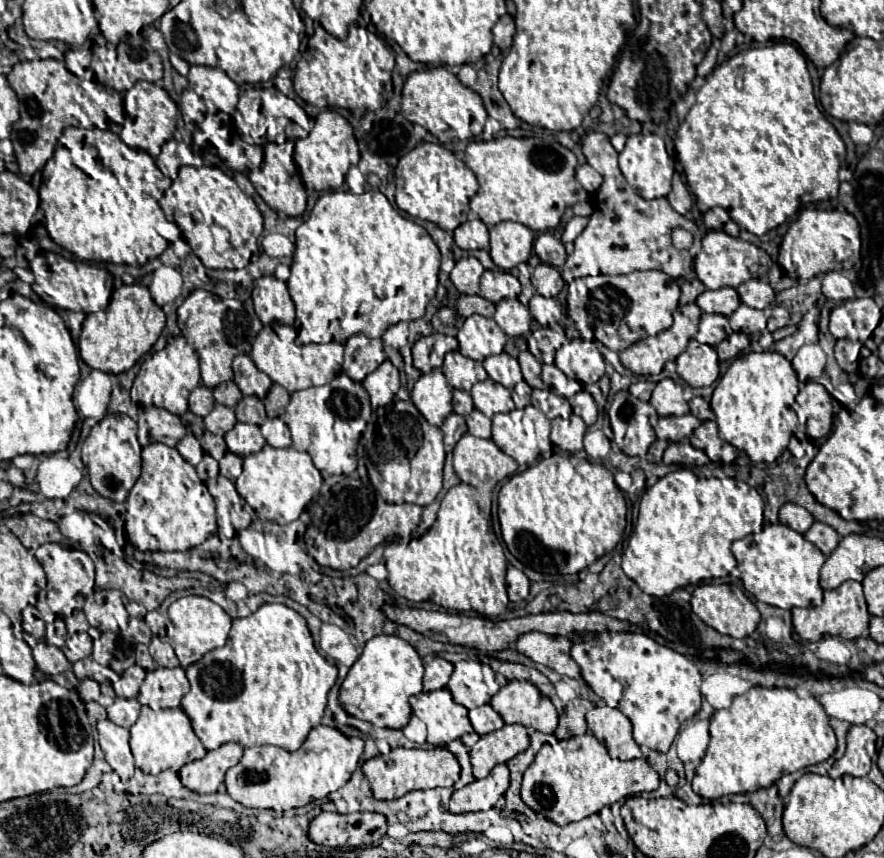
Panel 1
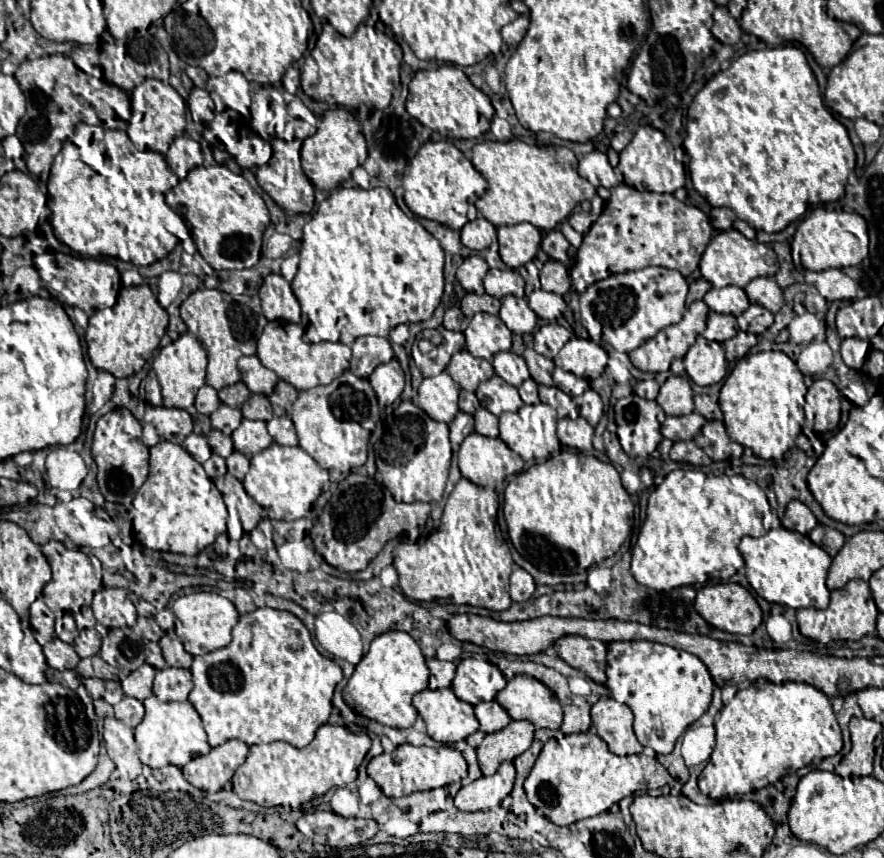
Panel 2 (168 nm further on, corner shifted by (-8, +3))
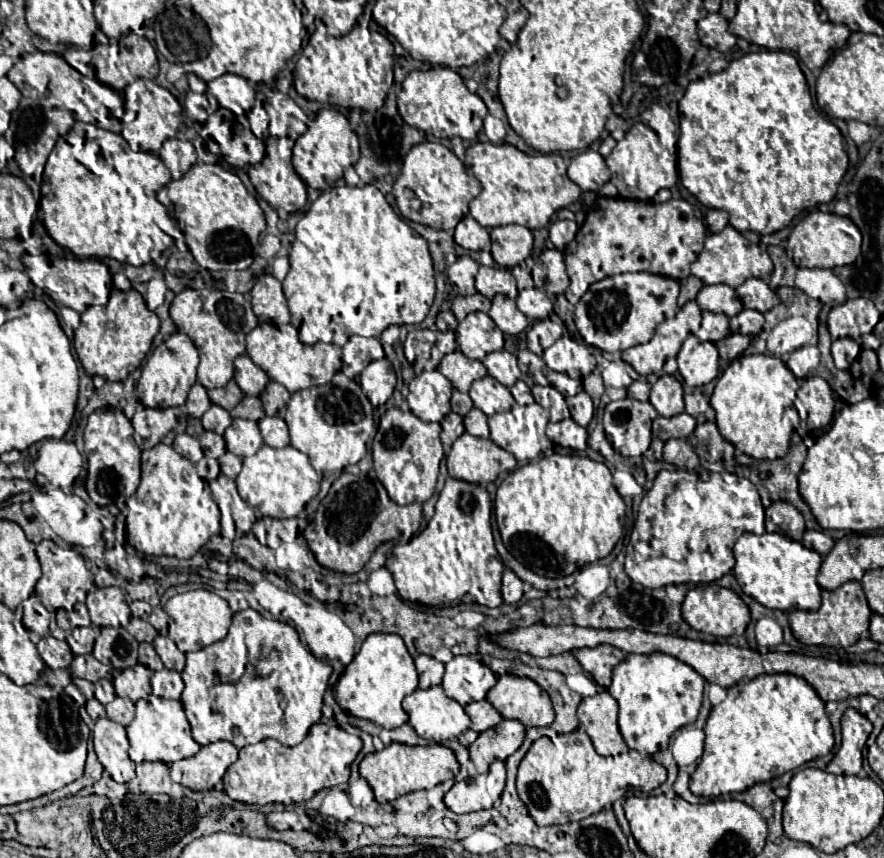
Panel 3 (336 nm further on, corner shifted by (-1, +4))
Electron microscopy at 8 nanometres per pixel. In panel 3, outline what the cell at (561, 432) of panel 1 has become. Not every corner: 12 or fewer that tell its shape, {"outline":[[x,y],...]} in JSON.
{"outline":[[573,419],[549,423],[555,445],[587,449],[587,429]]}

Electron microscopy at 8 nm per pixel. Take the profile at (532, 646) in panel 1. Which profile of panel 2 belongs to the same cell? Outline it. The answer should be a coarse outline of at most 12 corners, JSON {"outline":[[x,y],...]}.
{"outline":[[582,636],[554,642],[558,656],[598,684],[606,674],[606,644]]}

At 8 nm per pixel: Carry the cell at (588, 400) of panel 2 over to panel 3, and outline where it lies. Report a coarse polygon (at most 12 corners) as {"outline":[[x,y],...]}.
{"outline":[[581,391],[567,399],[571,417],[587,427],[593,401]]}

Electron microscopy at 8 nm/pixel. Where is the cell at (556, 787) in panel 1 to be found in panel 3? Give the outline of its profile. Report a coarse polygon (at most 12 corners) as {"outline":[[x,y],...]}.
{"outline":[[579,727],[539,737],[517,793],[537,825],[599,813],[665,767],[597,755]]}

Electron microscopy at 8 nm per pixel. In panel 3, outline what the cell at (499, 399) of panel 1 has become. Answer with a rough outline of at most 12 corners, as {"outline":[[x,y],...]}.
{"outline":[[489,375],[471,385],[469,397],[485,415],[509,411],[511,391]]}

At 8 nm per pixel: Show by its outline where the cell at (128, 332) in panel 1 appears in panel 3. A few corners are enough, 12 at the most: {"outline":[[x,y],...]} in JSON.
{"outline":[[111,289],[81,315],[73,347],[89,377],[123,381],[159,317]]}

